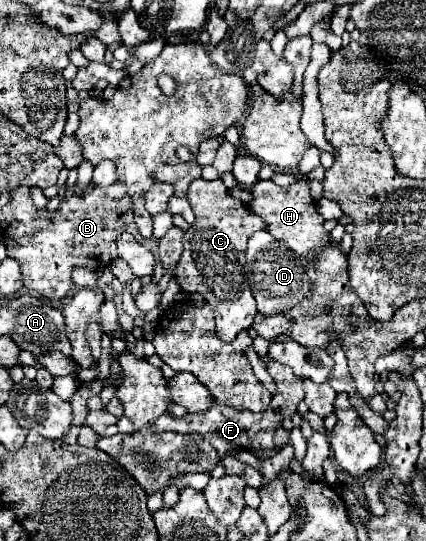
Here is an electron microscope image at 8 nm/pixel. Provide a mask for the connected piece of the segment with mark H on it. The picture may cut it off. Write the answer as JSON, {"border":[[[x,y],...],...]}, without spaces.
{"border":[[[259,180],[251,188],[251,196],[253,196],[253,200],[249,200],[247,208],[253,214],[257,214],[259,218],[263,218],[267,222],[267,232],[275,240],[285,242],[295,254],[299,254],[299,256],[315,254],[315,252],[321,252],[331,242],[329,232],[323,228],[325,218],[319,216],[317,202],[311,198],[307,182],[297,182],[293,186],[273,190],[271,180]]]}

